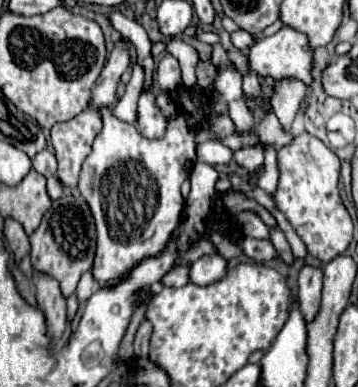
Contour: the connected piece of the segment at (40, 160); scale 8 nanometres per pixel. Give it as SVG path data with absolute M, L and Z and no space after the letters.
M44 149L44 151L40 151L40 153L32 159L32 167L34 167L38 173L42 173L42 175L52 177L52 175L56 175L56 167L58 167L56 155L54 155L52 151Z

